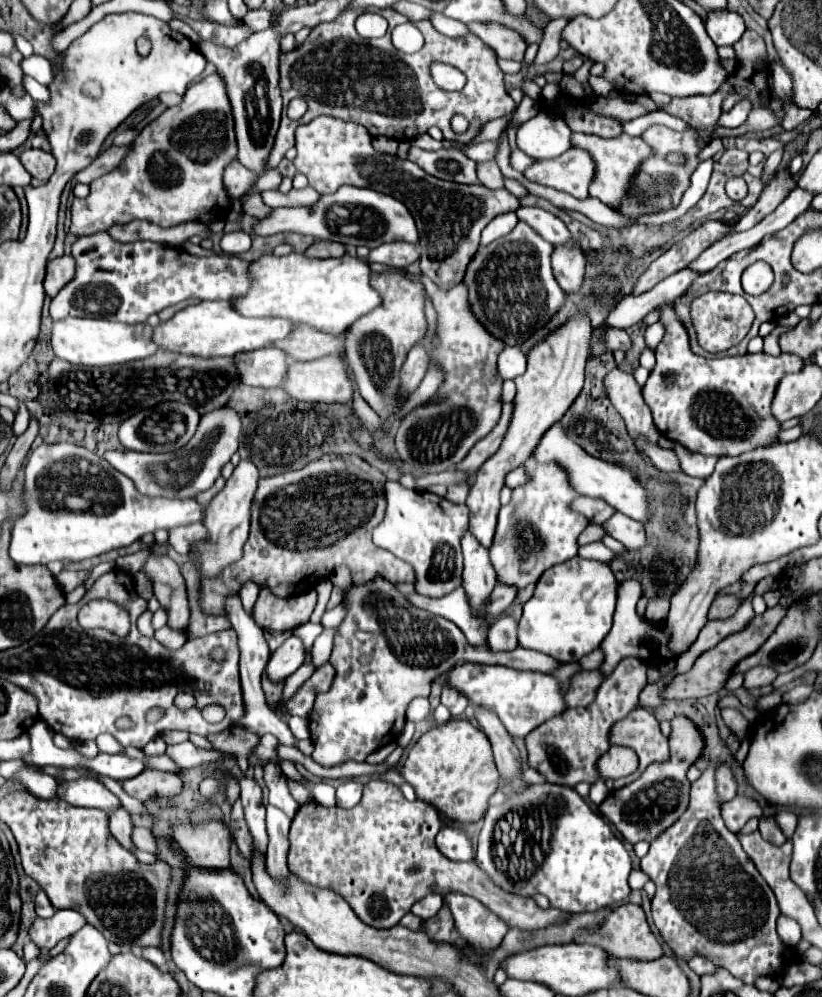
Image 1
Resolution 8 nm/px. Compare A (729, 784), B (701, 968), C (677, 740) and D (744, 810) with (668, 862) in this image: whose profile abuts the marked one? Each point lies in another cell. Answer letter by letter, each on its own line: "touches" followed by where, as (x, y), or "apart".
A: touches (716, 786)
B: touches (705, 957)
C: touches (679, 818)
D: touches (724, 823)

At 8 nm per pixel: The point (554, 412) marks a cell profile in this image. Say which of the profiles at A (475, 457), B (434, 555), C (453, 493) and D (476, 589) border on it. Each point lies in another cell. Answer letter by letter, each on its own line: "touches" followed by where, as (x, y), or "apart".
A: touches (502, 439)
B: touches (468, 515)
C: touches (467, 494)
D: touches (476, 539)

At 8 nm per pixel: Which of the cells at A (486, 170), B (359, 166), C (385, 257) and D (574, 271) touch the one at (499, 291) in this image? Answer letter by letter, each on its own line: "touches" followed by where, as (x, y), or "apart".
A: apart
B: touches (469, 262)
C: apart
D: touches (553, 273)

